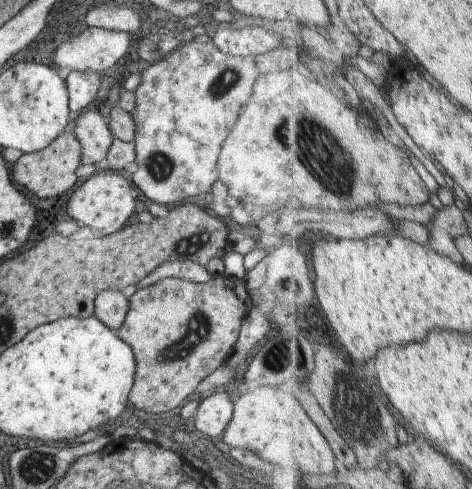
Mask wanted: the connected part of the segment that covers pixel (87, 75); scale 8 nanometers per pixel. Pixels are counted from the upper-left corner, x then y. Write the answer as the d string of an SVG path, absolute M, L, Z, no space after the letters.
M68 72L65 77L67 104L70 111L80 112L90 101L96 99L94 93L103 73L97 72Z

